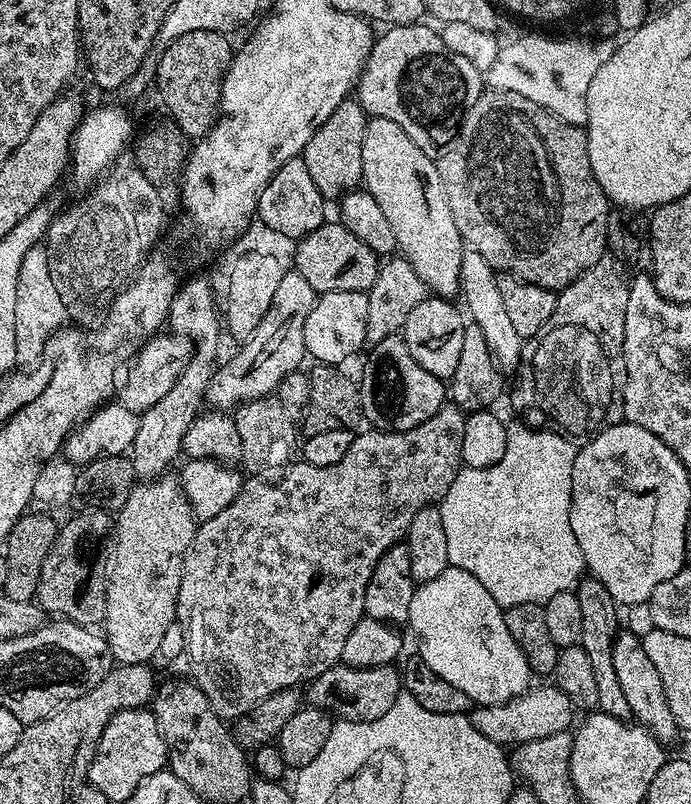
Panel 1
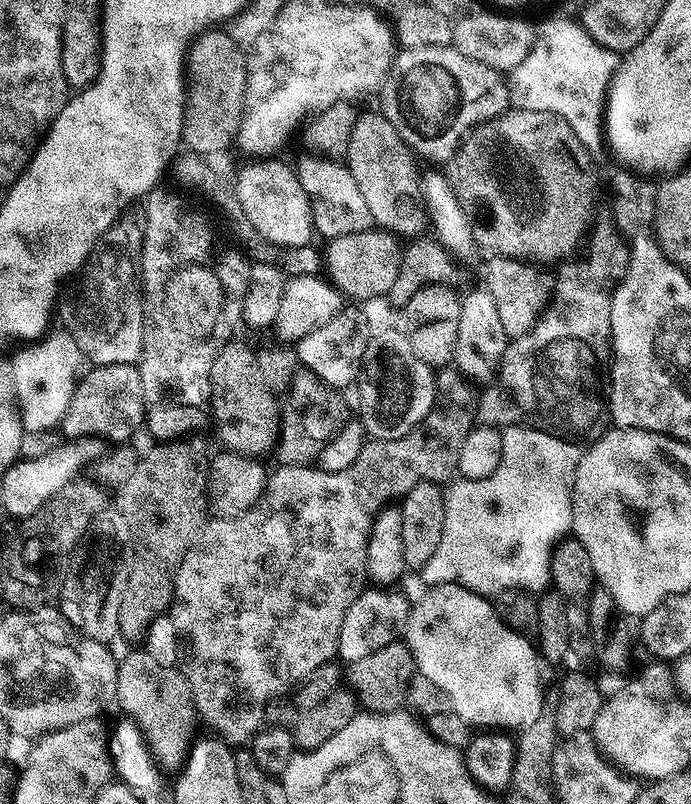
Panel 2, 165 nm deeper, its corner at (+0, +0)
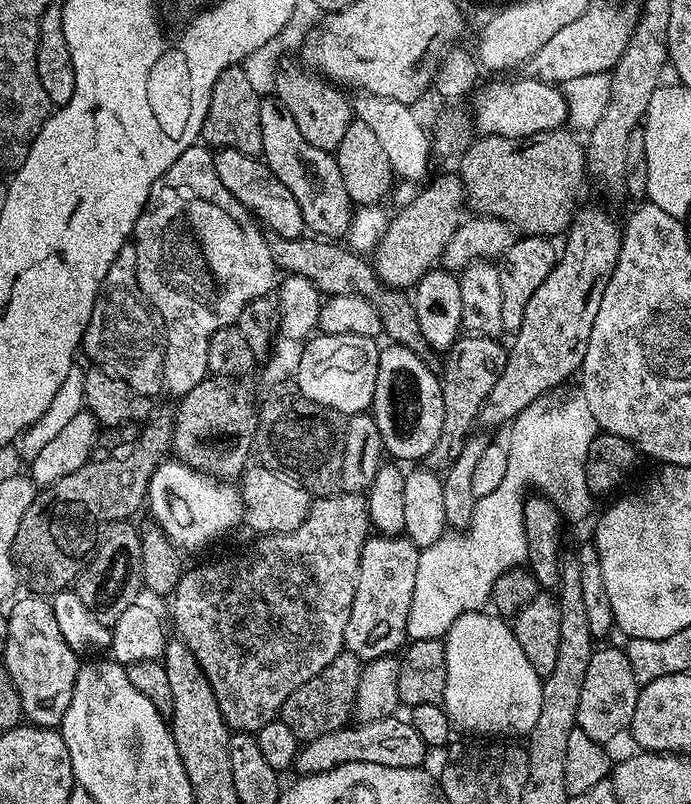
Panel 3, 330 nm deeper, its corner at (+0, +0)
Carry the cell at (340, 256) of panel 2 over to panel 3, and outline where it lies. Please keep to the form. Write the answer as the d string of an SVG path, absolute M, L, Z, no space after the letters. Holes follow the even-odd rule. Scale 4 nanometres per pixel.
M459 175L440 176L433 184L425 183L420 193L389 219L380 245L374 249L374 267L377 278L389 288L415 289L431 268L437 267L440 255L456 239L456 231L462 227L460 207L465 207L464 187Z

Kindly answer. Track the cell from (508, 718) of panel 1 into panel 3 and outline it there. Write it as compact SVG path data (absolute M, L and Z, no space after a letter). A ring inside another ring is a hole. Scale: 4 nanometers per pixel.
M399 715L378 718L378 722L357 723L356 728L345 726L330 734L322 734L322 738L307 741L296 754L295 771L300 776L318 774L332 770L346 762L374 762L378 766L394 768L419 769L424 760L426 745L418 738L418 730L409 724L407 719Z

